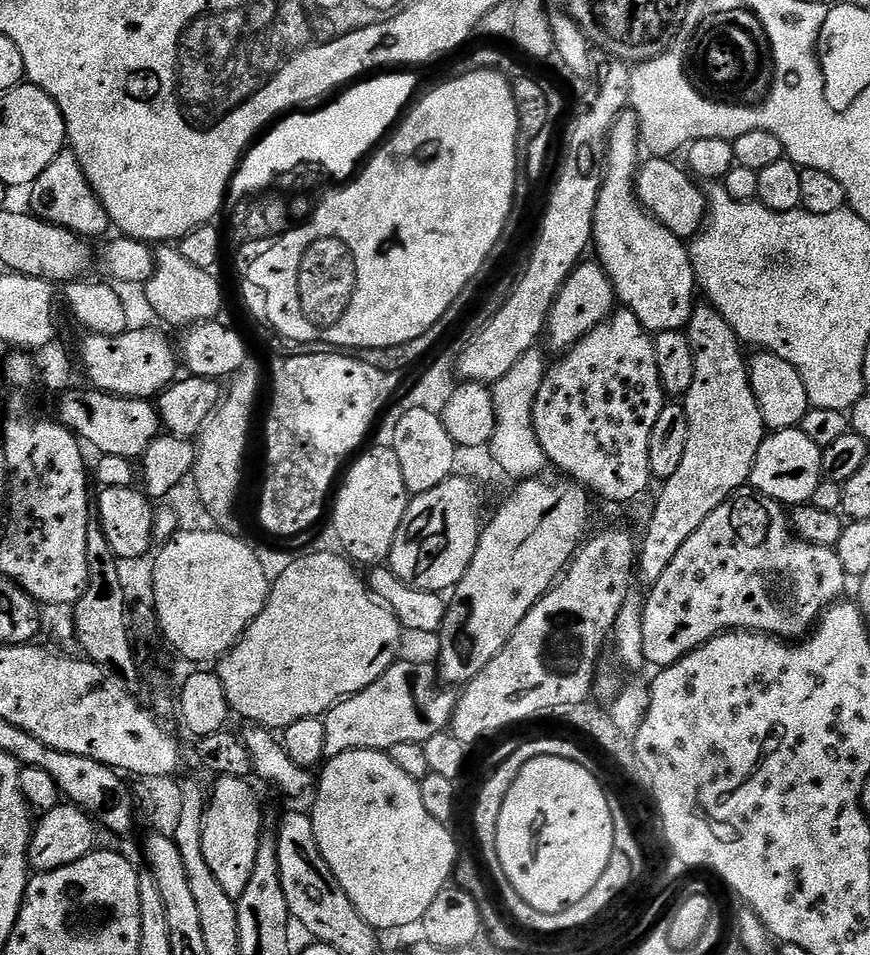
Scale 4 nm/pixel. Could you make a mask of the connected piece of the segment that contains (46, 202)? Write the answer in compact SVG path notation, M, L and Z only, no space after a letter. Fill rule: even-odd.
M65 150L42 170L38 179L30 185L32 192L31 215L39 216L48 224L57 224L67 232L81 238L100 236L112 228L110 214L106 214L106 206L96 197L96 191L90 186L78 158L70 150Z

